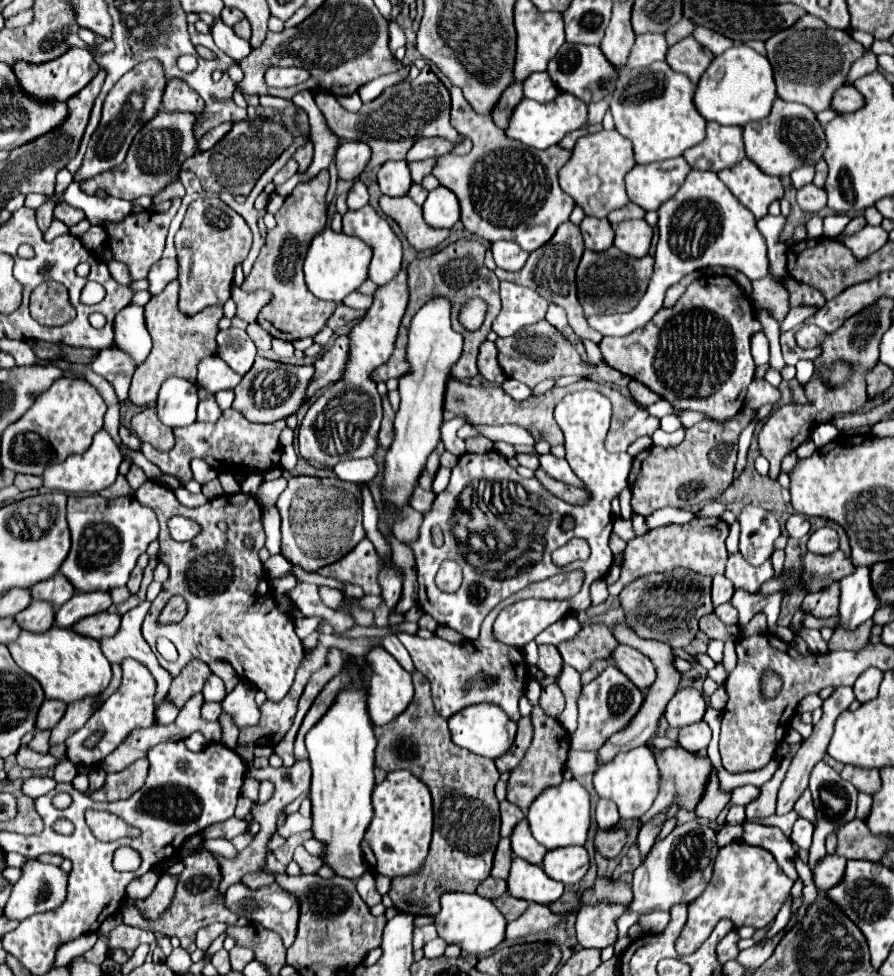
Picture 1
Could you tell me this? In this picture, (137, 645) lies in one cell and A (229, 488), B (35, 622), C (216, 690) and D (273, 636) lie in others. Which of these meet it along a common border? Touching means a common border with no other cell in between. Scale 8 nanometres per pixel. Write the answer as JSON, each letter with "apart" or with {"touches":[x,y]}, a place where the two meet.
{"A":"apart","B":"apart","C":"apart","D":{"touches":[150,646]}}

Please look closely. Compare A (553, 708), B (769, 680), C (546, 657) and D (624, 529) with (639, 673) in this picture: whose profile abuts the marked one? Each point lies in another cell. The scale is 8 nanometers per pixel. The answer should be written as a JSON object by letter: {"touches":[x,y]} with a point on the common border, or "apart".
{"A":"apart","B":"apart","C":"apart","D":"apart"}

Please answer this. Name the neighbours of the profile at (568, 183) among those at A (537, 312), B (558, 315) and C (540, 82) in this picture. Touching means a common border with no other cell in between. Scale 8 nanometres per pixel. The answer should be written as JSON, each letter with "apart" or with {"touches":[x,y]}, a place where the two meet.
{"A":"apart","B":"apart","C":"apart"}

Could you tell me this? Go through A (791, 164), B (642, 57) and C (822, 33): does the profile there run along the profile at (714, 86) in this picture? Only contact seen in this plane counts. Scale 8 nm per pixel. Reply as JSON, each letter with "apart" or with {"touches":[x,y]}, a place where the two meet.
{"A":{"touches":[765,117]},"B":"apart","C":{"touches":[773,75]}}

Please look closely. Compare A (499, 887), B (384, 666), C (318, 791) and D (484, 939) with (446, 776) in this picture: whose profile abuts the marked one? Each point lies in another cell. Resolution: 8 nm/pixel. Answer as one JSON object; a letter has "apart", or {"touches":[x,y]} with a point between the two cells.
{"A":{"touches":[480,883]},"B":{"touches":[405,709]},"C":{"touches":[376,746]},"D":{"touches":[448,892]}}

